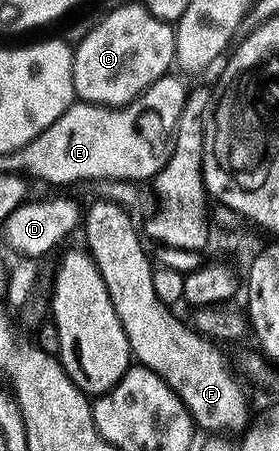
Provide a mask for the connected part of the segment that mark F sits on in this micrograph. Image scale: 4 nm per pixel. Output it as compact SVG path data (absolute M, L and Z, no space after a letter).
M98 198L93 202L95 204L90 209L87 207L84 212L84 228L86 224L84 248L96 262L100 276L104 278L104 286L108 286L108 298L112 298L112 306L116 306L116 318L120 318L124 334L128 334L131 357L141 367L156 373L169 388L174 390L201 431L203 428L206 434L245 433L252 420L250 408L246 405L246 388L234 377L225 354L218 349L221 347L214 340L195 331L189 323L186 325L184 321L177 320L170 313L173 312L171 305L156 298L156 290L152 287L155 265L152 263L151 253L149 256L145 246L142 245L143 237L140 235L139 225L138 228L134 225L135 217L111 200Z

